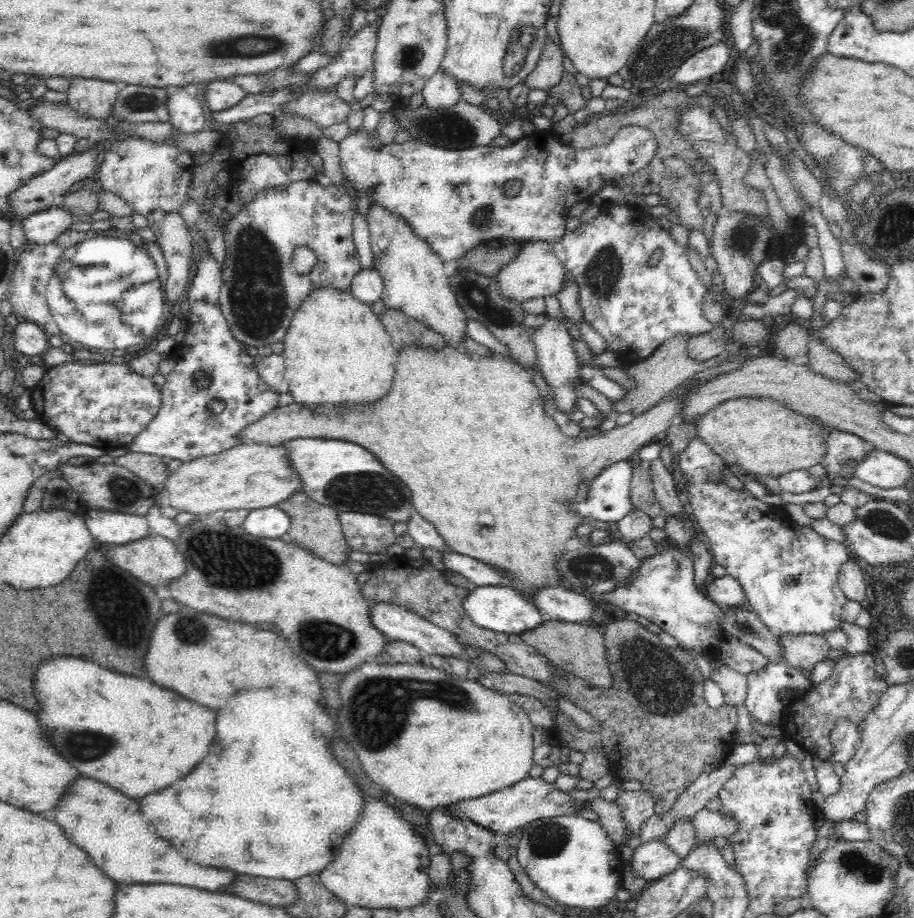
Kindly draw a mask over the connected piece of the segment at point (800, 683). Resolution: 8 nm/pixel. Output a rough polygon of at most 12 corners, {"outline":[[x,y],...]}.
{"outline":[[768,663],[750,674],[745,706],[750,720],[776,728],[781,690],[811,690],[796,668]]}

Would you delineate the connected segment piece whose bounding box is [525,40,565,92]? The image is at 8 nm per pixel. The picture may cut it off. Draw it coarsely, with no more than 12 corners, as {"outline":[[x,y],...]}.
{"outline":[[549,40],[525,85],[549,92],[561,81],[563,52]]}

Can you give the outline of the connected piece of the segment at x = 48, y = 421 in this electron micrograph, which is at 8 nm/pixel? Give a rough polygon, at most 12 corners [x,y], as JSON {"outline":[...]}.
{"outline":[[116,362],[47,368],[31,402],[70,442],[130,444],[159,387]]}

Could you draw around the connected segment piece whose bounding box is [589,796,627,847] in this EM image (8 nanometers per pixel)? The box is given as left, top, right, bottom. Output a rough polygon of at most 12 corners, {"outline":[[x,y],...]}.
{"outline":[[603,797],[589,801],[614,847],[624,843],[623,814]]}

